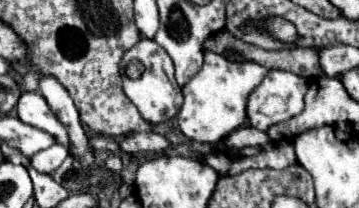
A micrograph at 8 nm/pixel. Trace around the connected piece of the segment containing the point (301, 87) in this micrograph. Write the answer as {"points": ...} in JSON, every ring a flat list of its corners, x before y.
{"points":[[270,70,248,98,250,126,266,130,304,110,308,80,286,70]]}

